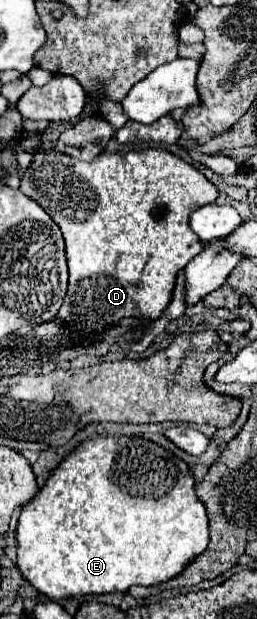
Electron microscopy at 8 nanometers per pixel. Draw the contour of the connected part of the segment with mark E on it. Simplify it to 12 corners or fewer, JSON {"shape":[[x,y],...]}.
{"shape":[[82,442],[22,508],[52,600],[178,576],[208,546],[190,468]]}

